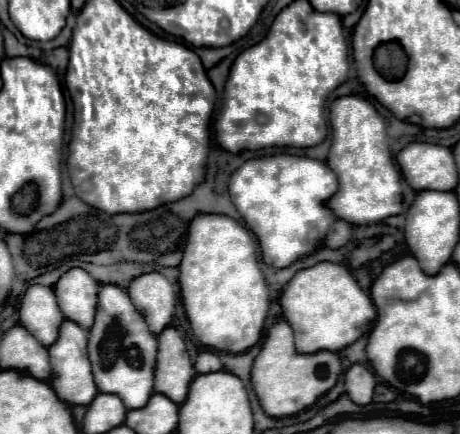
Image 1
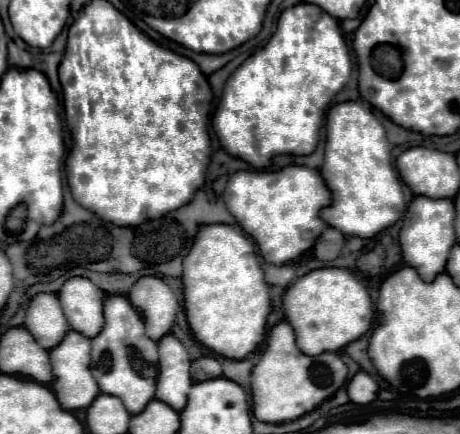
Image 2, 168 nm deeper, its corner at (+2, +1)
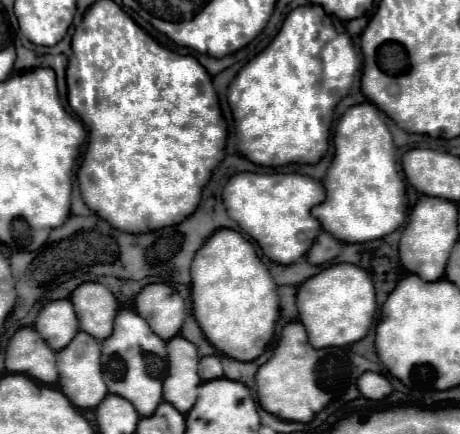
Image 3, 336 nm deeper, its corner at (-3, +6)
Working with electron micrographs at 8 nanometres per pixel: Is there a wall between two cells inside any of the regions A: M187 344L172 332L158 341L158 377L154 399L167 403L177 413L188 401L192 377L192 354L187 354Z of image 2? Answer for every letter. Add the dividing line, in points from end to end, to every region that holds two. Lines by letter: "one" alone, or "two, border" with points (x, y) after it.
A: one

